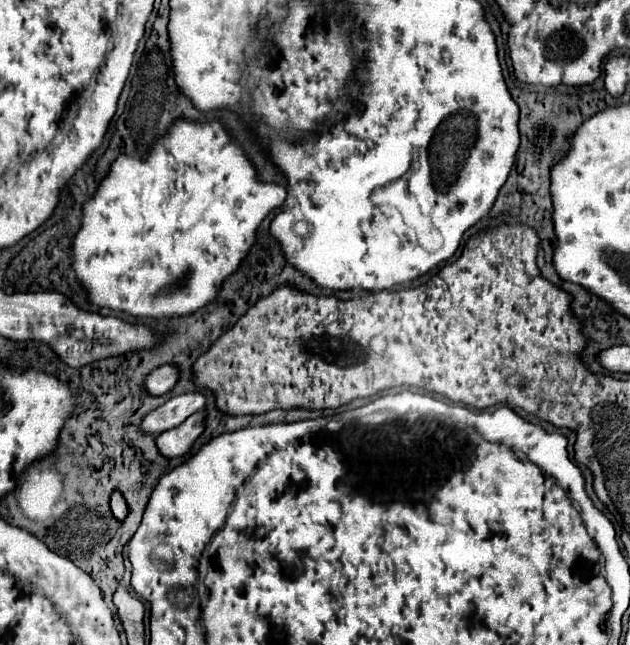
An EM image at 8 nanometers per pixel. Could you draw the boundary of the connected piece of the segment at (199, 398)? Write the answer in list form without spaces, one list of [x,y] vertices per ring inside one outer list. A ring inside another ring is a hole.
[[[199,391],[171,397],[165,405],[151,411],[143,419],[141,429],[145,433],[163,433],[167,429],[173,429],[173,427],[181,425],[189,415],[193,415],[197,411],[203,411],[205,405],[207,405],[207,397]]]

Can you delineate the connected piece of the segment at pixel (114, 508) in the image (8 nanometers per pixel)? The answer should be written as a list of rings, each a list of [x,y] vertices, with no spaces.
[[[115,491],[111,495],[111,513],[113,513],[113,517],[117,521],[125,521],[127,519],[129,509],[127,509],[127,503],[125,503],[125,499],[123,499],[123,495],[119,491]]]

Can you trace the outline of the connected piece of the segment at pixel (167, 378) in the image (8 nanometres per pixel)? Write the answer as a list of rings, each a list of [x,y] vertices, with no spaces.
[[[163,365],[153,373],[149,373],[149,377],[145,379],[145,387],[151,395],[165,395],[177,385],[177,381],[179,381],[179,367]]]

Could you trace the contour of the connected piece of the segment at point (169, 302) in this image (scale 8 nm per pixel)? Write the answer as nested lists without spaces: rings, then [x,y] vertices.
[[[175,121],[173,127],[169,129],[169,133],[151,147],[149,157],[145,161],[127,157],[127,155],[119,155],[115,159],[115,163],[111,165],[109,175],[101,181],[95,195],[83,205],[83,227],[79,229],[79,233],[73,239],[73,270],[77,279],[85,285],[85,289],[89,293],[89,301],[99,307],[107,307],[113,311],[125,311],[133,317],[155,317],[155,319],[181,317],[181,315],[195,313],[197,309],[201,309],[203,305],[207,305],[209,301],[215,299],[215,295],[221,287],[221,281],[239,267],[241,259],[247,255],[247,251],[255,243],[255,231],[257,231],[259,223],[265,219],[265,215],[271,209],[283,205],[285,195],[287,195],[287,191],[283,187],[279,187],[275,183],[257,181],[255,171],[253,171],[251,163],[247,161],[247,157],[243,155],[241,147],[227,135],[227,131],[221,127],[219,121],[211,121],[211,123]]]

